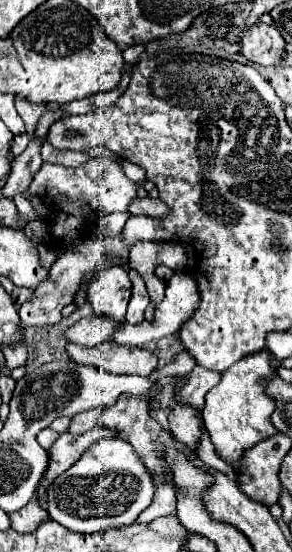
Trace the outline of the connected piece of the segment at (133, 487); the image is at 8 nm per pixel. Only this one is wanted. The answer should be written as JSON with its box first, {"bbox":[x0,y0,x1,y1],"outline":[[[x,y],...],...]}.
{"bbox":[47,438,155,534],"outline":[[[103,438],[89,446],[83,456],[63,474],[59,474],[47,490],[49,518],[71,532],[93,534],[103,528],[127,526],[153,502],[155,486],[141,458],[121,438]]]}

